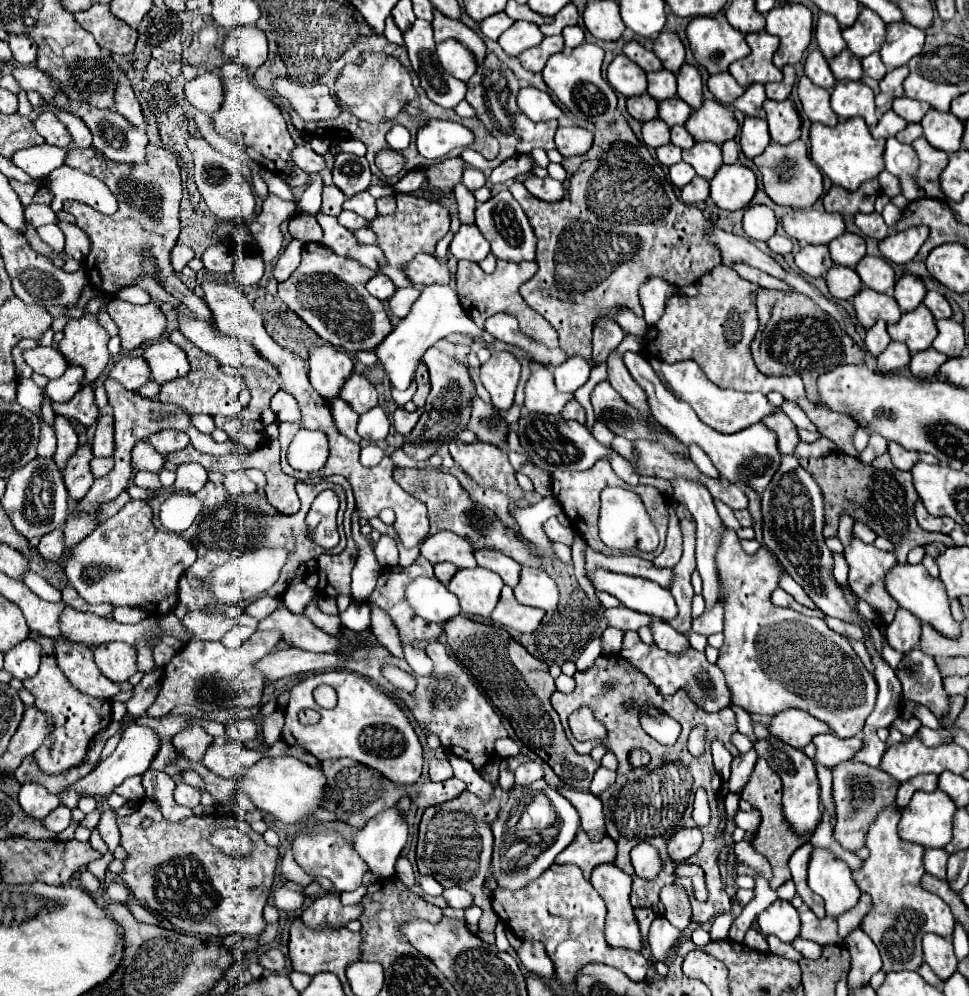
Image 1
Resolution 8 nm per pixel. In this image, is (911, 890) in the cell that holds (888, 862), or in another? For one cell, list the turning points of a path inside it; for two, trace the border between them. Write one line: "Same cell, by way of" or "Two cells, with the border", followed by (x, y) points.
Same cell, by way of (893, 882)

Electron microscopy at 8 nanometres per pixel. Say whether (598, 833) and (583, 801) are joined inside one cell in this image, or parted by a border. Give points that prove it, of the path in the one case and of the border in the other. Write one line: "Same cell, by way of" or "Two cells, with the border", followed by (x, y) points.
Same cell, by way of (593, 817)

